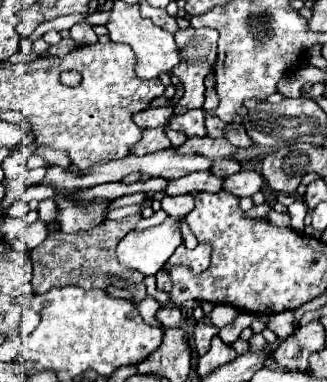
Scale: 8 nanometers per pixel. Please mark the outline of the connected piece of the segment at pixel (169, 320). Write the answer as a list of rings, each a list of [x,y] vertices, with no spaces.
[[[161,306],[161,308],[157,310],[157,320],[159,320],[165,328],[169,328],[169,326],[179,326],[179,328],[187,330],[187,320],[183,318],[183,314],[181,314],[179,308]]]

